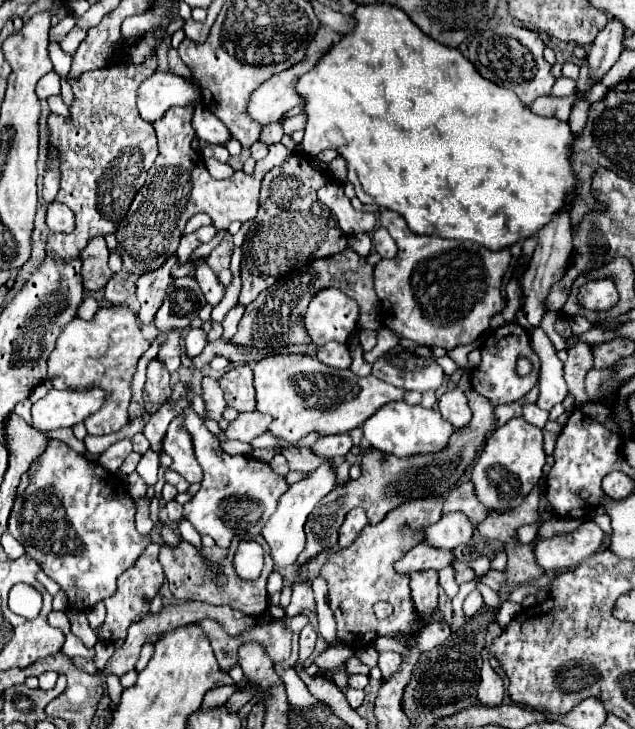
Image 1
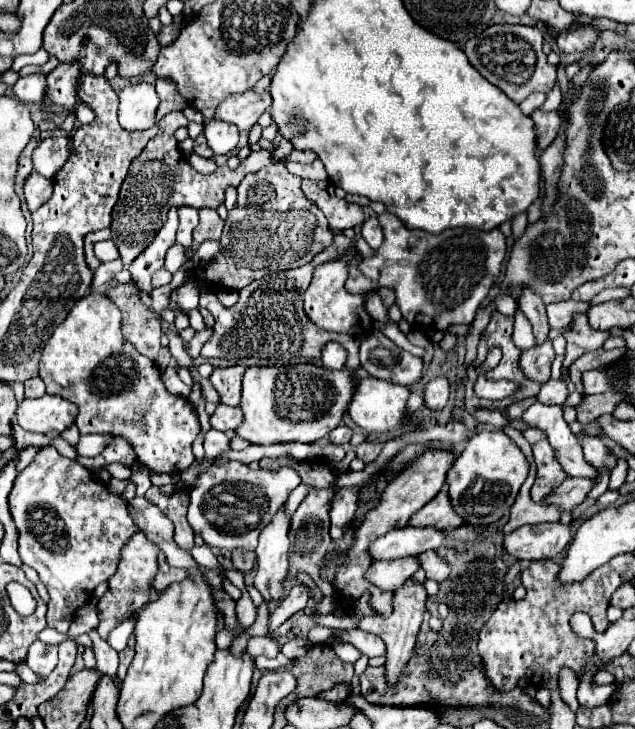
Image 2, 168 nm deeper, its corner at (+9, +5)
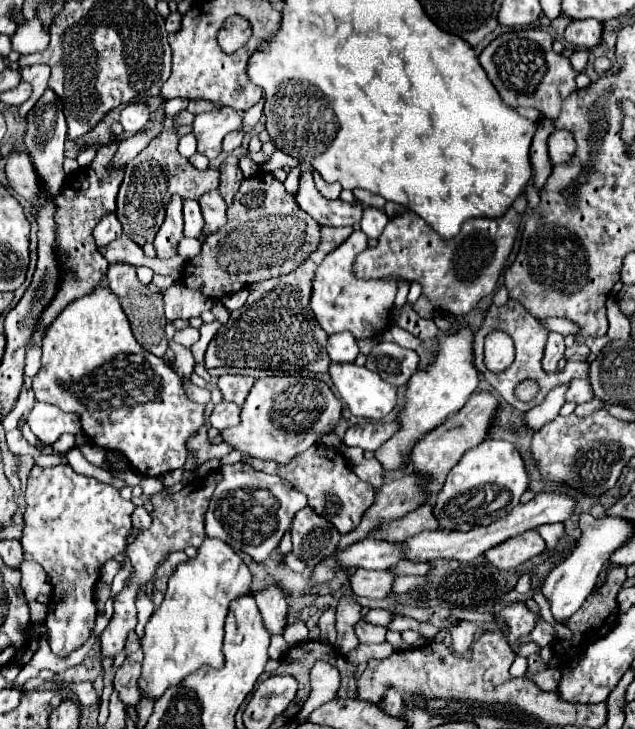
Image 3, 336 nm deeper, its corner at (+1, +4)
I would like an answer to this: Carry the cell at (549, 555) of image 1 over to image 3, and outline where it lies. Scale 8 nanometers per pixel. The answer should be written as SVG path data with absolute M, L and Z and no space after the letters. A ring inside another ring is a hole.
M530 530L526 534L518 534L498 546L494 550L488 550L484 556L498 568L502 570L512 570L520 566L522 562L542 554L546 550L546 544L542 536L536 530Z

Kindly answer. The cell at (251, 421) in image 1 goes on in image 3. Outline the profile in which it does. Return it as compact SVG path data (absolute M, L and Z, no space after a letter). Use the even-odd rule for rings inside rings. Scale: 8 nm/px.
M222 402L218 406L214 406L214 412L210 416L210 424L216 430L224 430L230 426L238 426L240 424L240 408L234 406L232 402Z

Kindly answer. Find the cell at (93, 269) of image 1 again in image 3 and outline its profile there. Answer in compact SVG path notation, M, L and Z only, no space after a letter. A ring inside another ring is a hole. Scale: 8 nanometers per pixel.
M110 214L110 216L102 218L102 220L98 222L98 226L94 228L94 240L96 240L96 246L102 248L102 246L110 244L112 240L116 240L120 234L122 234L120 222L118 222L118 218L116 218L114 214Z

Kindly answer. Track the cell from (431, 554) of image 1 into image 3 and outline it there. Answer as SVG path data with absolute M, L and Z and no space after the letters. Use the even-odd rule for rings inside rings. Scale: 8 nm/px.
M358 568L354 576L350 576L350 584L354 594L366 598L386 598L392 594L394 574L390 570L366 570Z

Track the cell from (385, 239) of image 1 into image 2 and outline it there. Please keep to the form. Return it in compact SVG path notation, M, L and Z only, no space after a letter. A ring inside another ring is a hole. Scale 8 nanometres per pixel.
M368 217L368 219L362 223L362 237L366 239L366 243L368 243L372 249L376 249L376 247L382 243L382 229L380 229L376 217Z

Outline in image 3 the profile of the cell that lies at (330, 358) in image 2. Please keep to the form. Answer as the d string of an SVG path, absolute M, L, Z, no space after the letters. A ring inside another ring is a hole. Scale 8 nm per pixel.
M334 334L328 338L328 356L332 362L336 364L344 364L344 362L354 362L358 356L358 346L356 346L356 338L352 334Z

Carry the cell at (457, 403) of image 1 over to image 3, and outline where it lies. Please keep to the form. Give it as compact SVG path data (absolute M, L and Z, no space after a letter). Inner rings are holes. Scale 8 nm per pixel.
M462 328L456 334L446 334L440 338L440 348L434 354L434 360L428 364L426 370L418 370L414 378L408 382L408 404L406 410L400 414L402 430L386 442L386 446L380 446L376 450L376 460L382 462L386 470L396 470L406 458L406 448L418 440L424 432L434 430L442 420L456 414L470 398L470 394L478 386L478 372L472 364L472 332L468 328Z

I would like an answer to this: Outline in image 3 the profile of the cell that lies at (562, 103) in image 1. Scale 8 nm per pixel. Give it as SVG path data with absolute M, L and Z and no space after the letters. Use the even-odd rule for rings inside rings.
M554 130L548 138L548 154L554 164L566 162L574 154L574 138L568 130Z

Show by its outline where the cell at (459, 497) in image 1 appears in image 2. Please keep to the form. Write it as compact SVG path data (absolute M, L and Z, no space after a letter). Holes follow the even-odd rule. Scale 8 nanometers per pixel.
M442 489L430 503L426 503L414 517L410 517L410 523L414 527L436 527L436 529L454 529L464 525L464 521L454 513L446 489Z

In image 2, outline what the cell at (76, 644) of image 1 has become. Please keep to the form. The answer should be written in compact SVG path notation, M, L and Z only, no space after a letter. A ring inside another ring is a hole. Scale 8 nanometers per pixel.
M34 641L32 647L28 649L26 663L28 667L40 677L42 681L46 679L46 669L54 669L58 659L58 645L46 645L40 641Z

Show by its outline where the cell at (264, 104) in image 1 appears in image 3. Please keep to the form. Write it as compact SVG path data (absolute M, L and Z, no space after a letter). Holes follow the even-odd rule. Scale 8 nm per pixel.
M228 106L198 114L194 120L194 136L198 138L198 152L206 158L216 158L222 152L222 138L241 128L242 114L236 110L230 110Z

